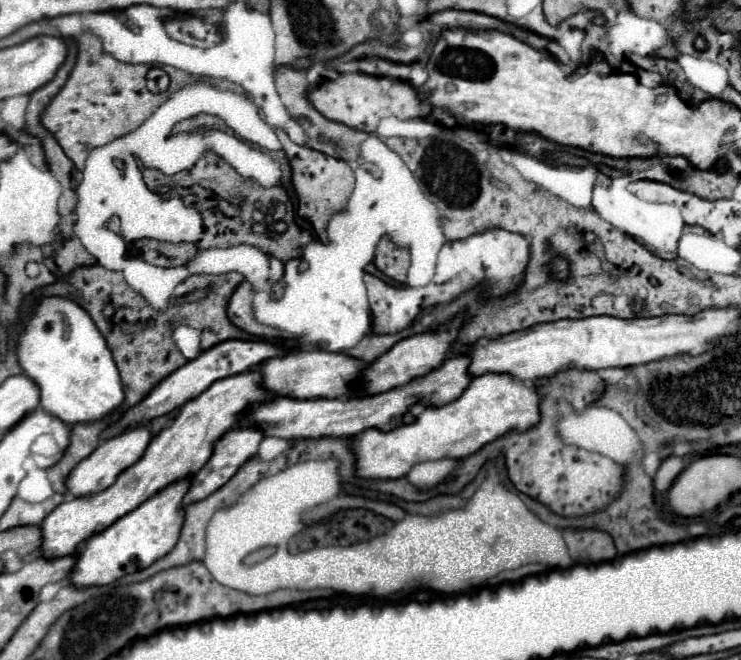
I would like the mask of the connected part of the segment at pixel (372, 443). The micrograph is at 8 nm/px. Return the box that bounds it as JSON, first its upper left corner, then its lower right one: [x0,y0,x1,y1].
[349,372,541,480]

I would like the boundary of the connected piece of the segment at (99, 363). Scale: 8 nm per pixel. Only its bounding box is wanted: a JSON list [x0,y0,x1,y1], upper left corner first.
[17,298,125,424]

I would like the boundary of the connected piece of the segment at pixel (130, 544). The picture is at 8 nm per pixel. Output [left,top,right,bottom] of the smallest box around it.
[71,474,191,588]

